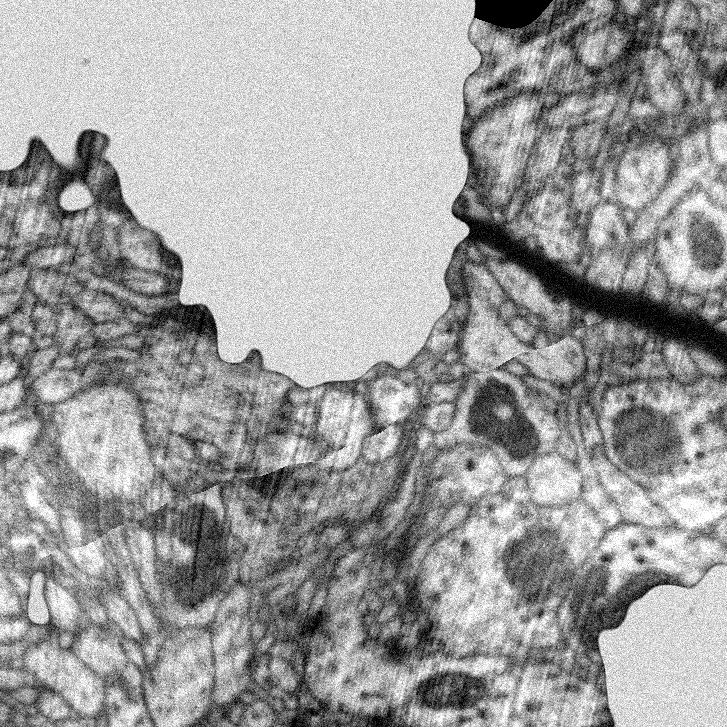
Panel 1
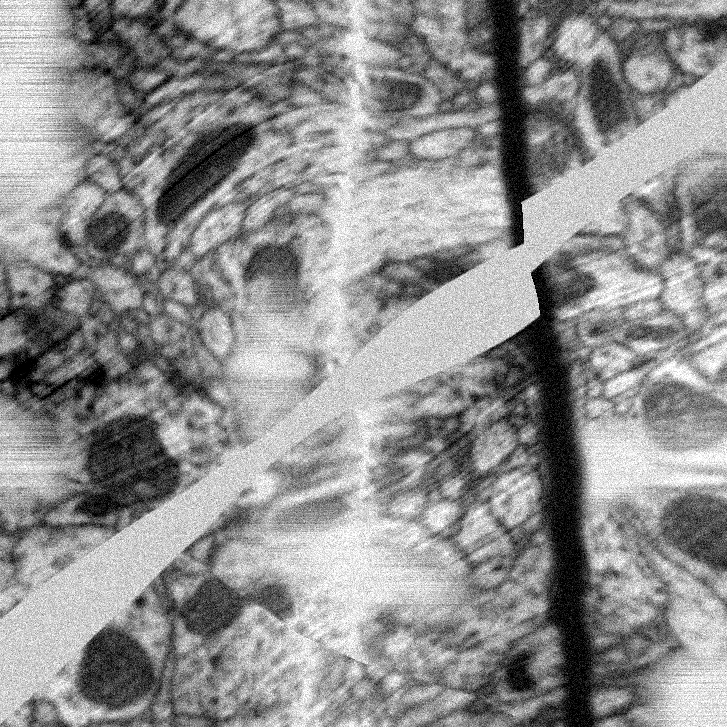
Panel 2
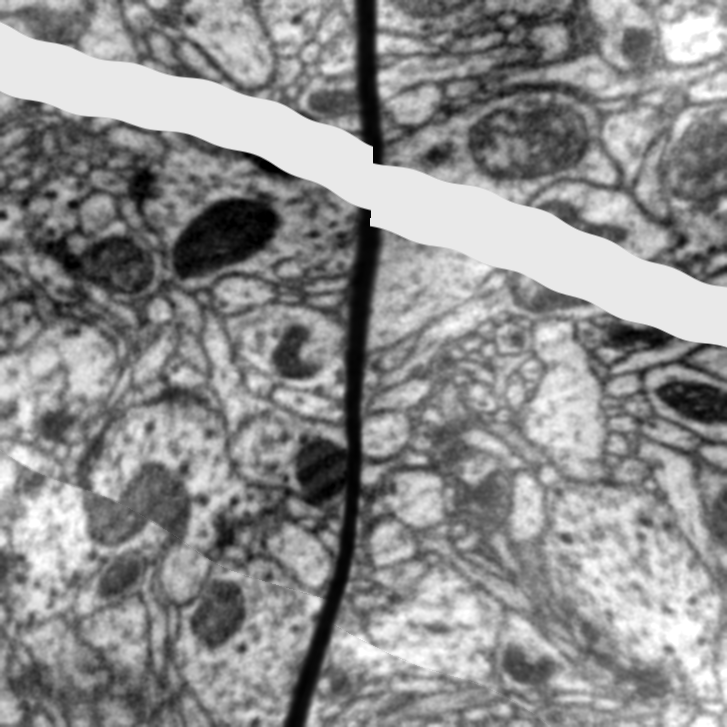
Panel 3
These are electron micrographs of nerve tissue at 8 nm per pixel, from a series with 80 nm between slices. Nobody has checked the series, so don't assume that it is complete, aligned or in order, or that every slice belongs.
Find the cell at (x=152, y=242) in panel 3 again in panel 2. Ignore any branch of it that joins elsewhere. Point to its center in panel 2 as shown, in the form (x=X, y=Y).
(x=102, y=171)

